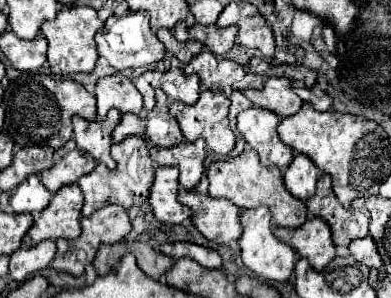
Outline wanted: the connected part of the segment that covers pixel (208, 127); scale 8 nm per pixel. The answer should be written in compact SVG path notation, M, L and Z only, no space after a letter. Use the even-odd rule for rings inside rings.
M201 91L195 105L169 105L169 113L177 119L183 137L187 141L203 137L207 147L219 155L227 155L235 147L235 133L229 129L227 111L229 99L219 91Z

